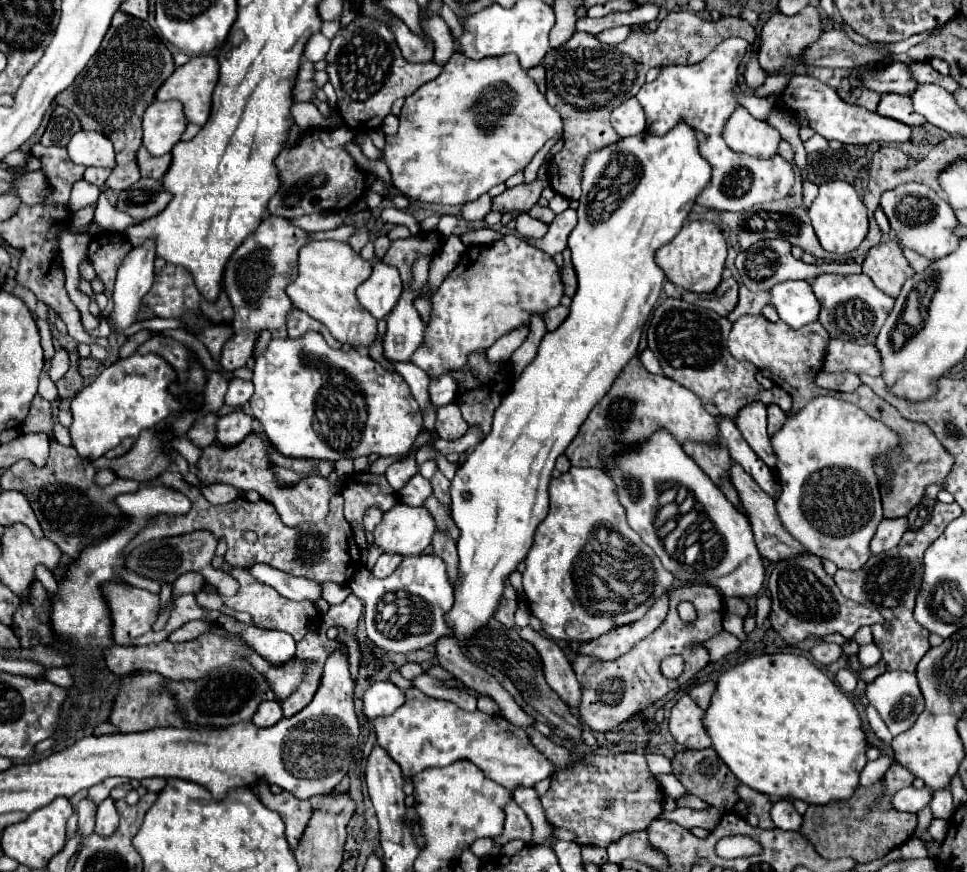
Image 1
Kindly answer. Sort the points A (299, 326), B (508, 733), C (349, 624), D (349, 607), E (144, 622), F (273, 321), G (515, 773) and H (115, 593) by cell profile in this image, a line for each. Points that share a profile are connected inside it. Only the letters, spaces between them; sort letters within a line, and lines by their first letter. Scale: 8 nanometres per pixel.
A
B G
C D
E H
F

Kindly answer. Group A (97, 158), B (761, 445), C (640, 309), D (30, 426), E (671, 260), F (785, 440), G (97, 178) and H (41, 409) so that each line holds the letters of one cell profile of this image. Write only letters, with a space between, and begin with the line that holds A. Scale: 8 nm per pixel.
A
B
C
D H
E
F
G

